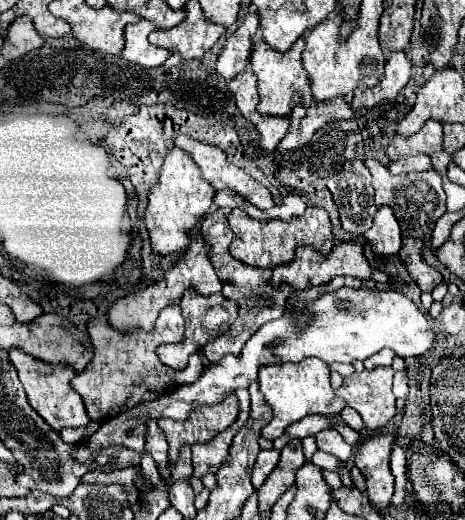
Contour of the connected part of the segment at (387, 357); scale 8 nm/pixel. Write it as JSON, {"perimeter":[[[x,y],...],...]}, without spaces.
{"perimeter":[[[383,349],[383,351],[379,351],[379,353],[375,353],[373,357],[369,357],[369,359],[365,359],[363,361],[363,365],[365,365],[365,369],[375,369],[375,367],[379,367],[379,365],[391,365],[393,363],[393,359],[395,359],[395,353],[391,351],[391,349]]]}

